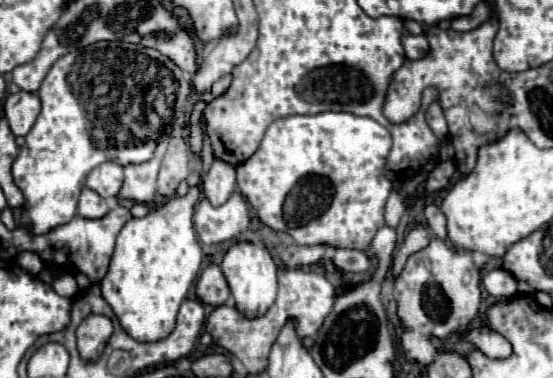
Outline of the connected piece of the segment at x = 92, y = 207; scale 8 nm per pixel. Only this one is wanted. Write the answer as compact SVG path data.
M84 187L78 197L78 215L86 219L100 219L110 211L110 203L96 195L92 189Z

